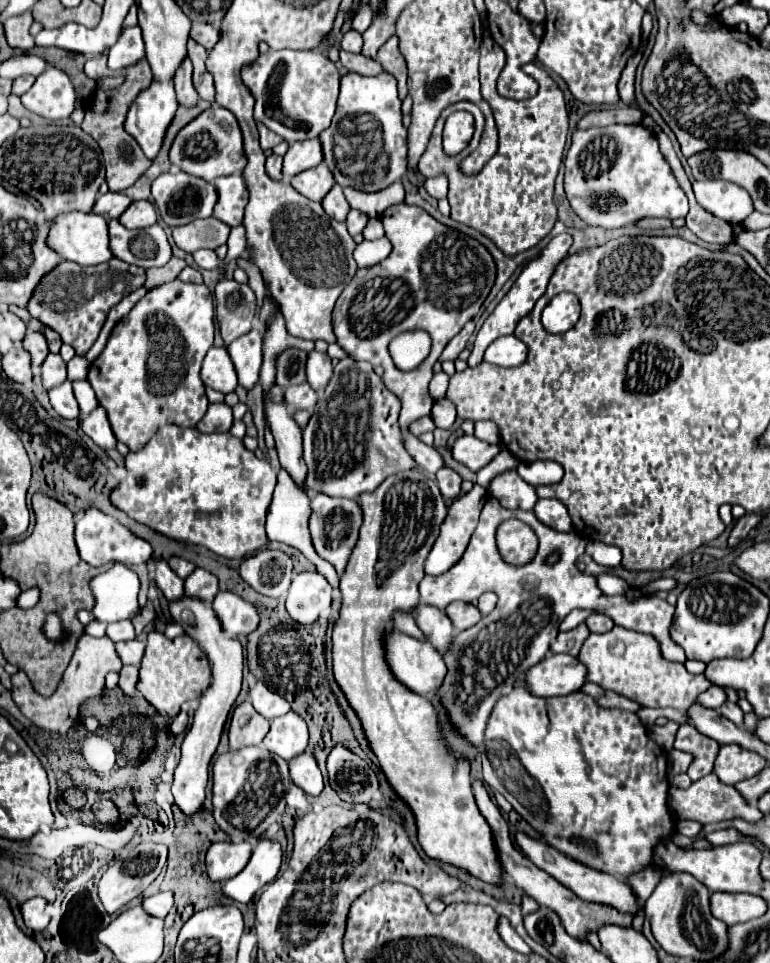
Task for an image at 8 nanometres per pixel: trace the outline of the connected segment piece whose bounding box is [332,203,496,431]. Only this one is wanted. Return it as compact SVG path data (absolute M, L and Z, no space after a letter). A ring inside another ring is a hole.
M400 203L388 207L380 219L368 220L362 235L364 239L378 239L385 231L386 239L392 243L392 253L382 263L356 271L354 279L336 301L332 325L336 343L348 357L384 367L384 385L402 403L400 429L406 431L412 421L430 415L434 405L428 395L432 365L438 361L448 341L480 311L482 301L494 285L496 267L492 255L478 241L466 239L466 235L438 223L416 205ZM418 329L432 335L432 351L428 359L420 363L420 371L400 371L388 355L388 343L404 331Z

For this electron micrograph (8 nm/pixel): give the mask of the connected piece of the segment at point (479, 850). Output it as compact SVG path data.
M420 469L400 471L390 475L376 491L358 497L362 507L362 527L356 547L348 559L348 565L340 577L342 609L334 621L332 631L332 671L338 687L346 695L350 707L356 711L364 735L370 743L372 753L378 757L380 769L386 775L388 785L394 793L412 809L418 829L418 843L422 851L436 861L448 863L456 869L464 869L472 877L478 877L490 885L502 885L502 867L496 855L496 845L488 821L480 815L472 789L470 789L470 761L466 757L456 757L452 747L442 735L440 719L436 709L422 697L404 687L388 667L384 639L392 631L392 615L404 611L414 615L420 605L418 583L422 581L424 561L440 533L440 523L444 521L448 507L438 491L438 485L430 481Z

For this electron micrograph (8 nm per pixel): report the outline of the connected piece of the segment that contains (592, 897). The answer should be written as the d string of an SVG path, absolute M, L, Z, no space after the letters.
M516 833L516 843L520 845L522 853L536 865L540 867L542 871L546 871L548 875L552 875L558 883L562 883L564 887L568 887L570 891L574 891L580 899L584 901L590 901L590 903L600 903L600 905L610 905L610 907L616 907L616 911L624 911L628 915L636 915L642 907L632 891L632 887L622 881L622 879L616 879L612 875L606 875L606 873L600 873L600 871L594 871L590 867L584 867L572 859L568 859L566 855L558 853L556 849L548 847L544 841L538 841L538 839L530 839L528 835L524 833Z

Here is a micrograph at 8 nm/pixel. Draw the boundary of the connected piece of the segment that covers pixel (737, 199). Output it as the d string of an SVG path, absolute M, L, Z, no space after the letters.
M696 181L694 195L706 211L728 223L742 223L754 211L750 195L742 187L728 181Z

